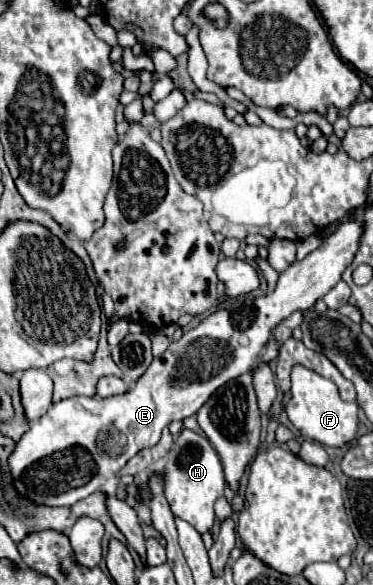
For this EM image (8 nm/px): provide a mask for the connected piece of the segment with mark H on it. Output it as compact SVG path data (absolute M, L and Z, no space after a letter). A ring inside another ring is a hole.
M182 429L174 447L166 455L164 467L164 495L170 503L170 509L176 517L188 521L200 535L210 531L216 519L214 503L224 493L224 471L222 463L208 443L208 439L200 433Z

